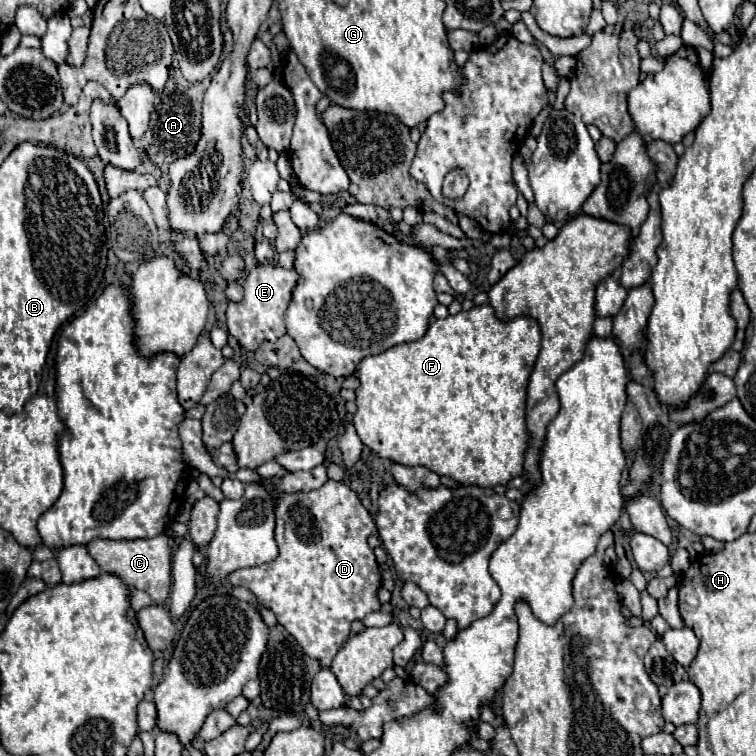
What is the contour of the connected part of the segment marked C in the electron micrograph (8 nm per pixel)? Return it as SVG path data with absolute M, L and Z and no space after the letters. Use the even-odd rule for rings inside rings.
M156 535L150 539L92 539L88 543L90 555L98 561L100 569L104 573L116 573L126 585L134 589L142 589L150 593L156 605L164 605L164 601L170 597L172 587L172 549L168 545L168 535Z

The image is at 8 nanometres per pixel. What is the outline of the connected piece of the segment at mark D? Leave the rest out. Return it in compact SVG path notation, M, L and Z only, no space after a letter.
M328 481L316 491L284 495L276 507L276 543L280 547L280 555L262 567L238 569L230 573L228 579L232 585L250 589L266 609L274 611L278 623L296 637L304 653L316 657L322 667L330 667L332 657L350 635L350 623L380 609L380 601L376 597L382 583L380 567L374 551L366 543L374 529L376 525L358 495L344 483Z

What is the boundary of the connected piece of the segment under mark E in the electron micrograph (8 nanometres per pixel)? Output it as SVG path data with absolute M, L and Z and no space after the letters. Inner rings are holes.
M256 265L248 271L244 279L244 299L240 303L228 303L226 309L226 323L232 337L238 339L238 343L246 351L256 351L262 341L278 341L282 335L286 335L284 329L284 309L288 307L292 285L296 285L296 271L294 269L282 269L280 265Z

